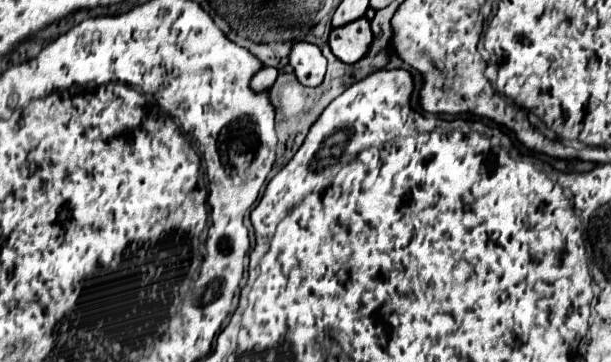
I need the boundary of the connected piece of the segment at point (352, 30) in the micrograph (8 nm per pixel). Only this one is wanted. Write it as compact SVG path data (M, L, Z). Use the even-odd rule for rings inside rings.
M357 19L345 27L337 27L329 35L329 47L333 55L347 65L363 59L363 55L369 51L371 41L373 33L367 19Z

